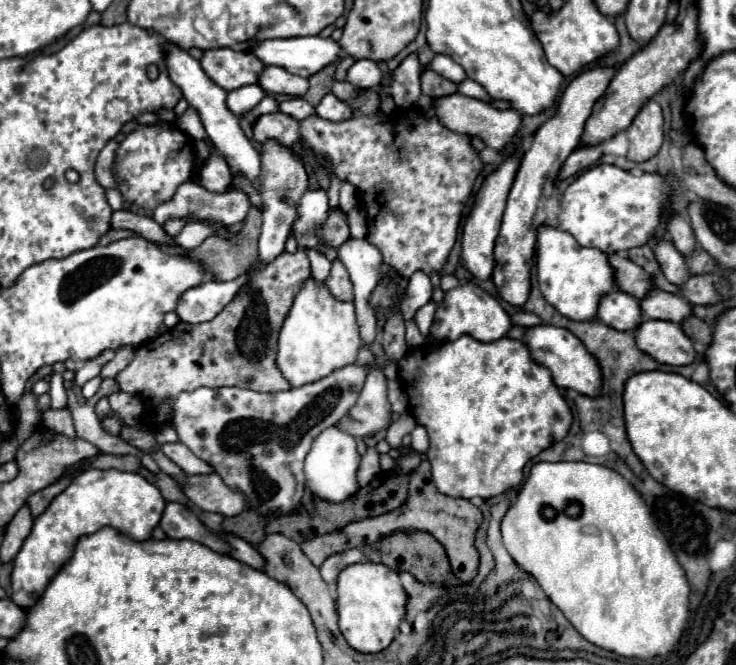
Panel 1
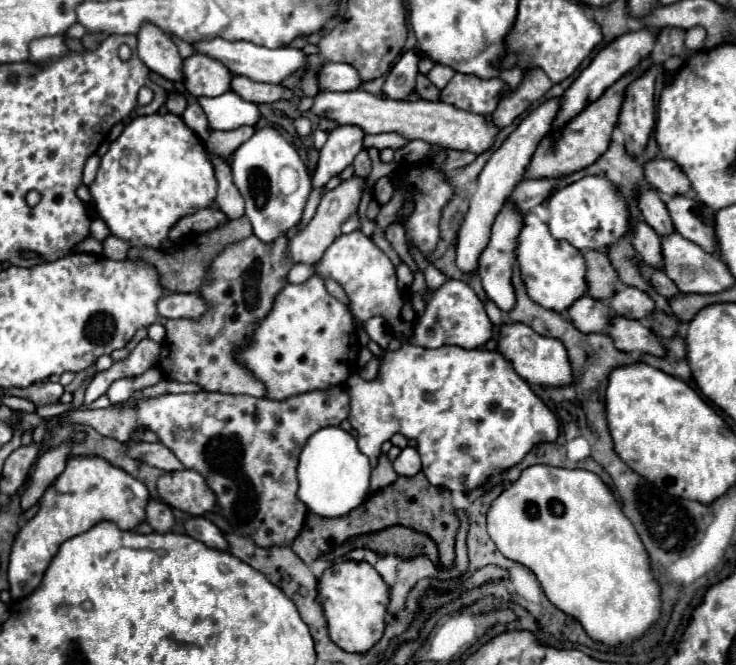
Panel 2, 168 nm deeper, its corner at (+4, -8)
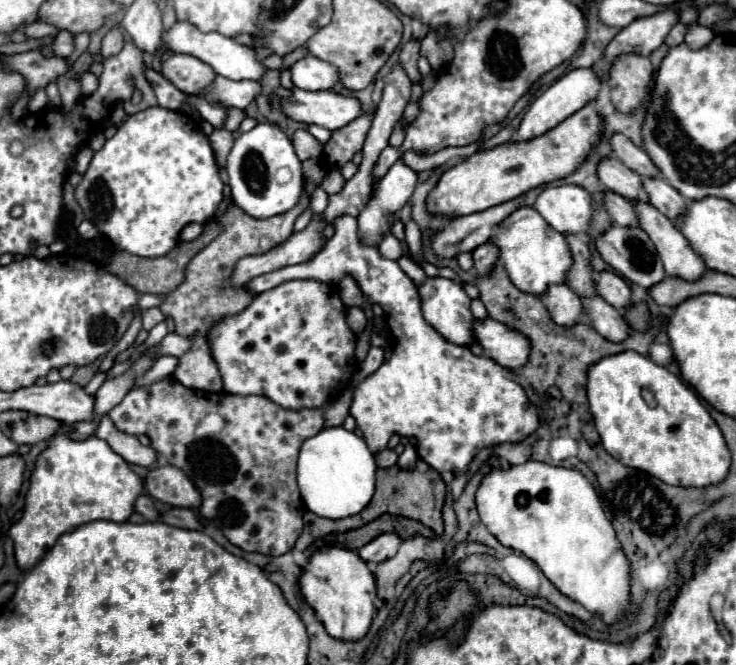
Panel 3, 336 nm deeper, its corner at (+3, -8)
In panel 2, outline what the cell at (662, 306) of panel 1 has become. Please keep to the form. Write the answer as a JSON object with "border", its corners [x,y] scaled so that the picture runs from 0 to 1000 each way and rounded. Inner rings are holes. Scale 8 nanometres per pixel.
{"border":[[[861,432],[837,435],[837,441],[826,453],[826,462],[832,471],[853,480],[875,480],[891,465],[889,453],[878,441]]]}

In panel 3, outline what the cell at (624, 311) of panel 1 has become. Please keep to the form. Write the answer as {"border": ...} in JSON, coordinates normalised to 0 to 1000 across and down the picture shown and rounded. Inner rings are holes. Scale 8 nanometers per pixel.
{"border":[[[768,426],[757,432],[746,432],[746,444],[740,444],[740,459],[749,474],[749,480],[757,489],[779,492],[792,483],[795,474],[795,456],[792,450]]]}

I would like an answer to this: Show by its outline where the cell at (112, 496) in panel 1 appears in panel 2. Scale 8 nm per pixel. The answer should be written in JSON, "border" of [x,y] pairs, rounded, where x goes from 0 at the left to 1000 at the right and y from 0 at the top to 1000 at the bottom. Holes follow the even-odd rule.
{"border":[[[133,684],[95,687],[90,705],[54,747],[52,771],[22,802],[11,853],[16,901],[30,901],[54,880],[63,853],[68,850],[79,823],[90,811],[98,811],[120,798],[136,783],[152,783],[168,798],[185,795],[185,789],[196,783],[198,756],[201,756],[198,729],[174,714],[168,705],[147,696]]]}

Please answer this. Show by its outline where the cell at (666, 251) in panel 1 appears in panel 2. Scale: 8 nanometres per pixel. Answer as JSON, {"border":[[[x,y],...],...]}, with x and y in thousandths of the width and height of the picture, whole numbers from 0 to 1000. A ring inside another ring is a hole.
{"border":[[[867,332],[859,338],[861,374],[878,398],[899,405],[899,377],[897,377],[897,353],[880,341],[880,335]]]}

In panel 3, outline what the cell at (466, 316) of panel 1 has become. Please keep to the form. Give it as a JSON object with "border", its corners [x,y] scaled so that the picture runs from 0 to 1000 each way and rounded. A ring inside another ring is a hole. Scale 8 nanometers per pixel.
{"border":[[[580,417],[580,423],[569,432],[572,444],[572,468],[577,477],[577,462],[580,462],[580,486],[594,495],[607,513],[618,519],[640,519],[645,513],[645,477],[640,471],[640,450],[632,441],[626,426],[618,426],[613,420],[599,420],[599,417]]]}

